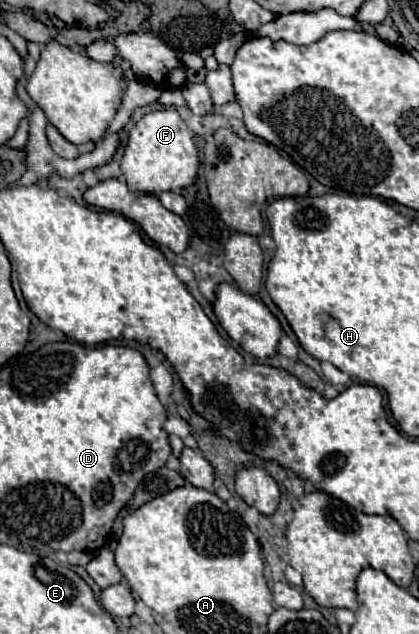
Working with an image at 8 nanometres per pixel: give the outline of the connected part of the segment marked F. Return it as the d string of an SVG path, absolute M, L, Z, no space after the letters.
M174 108L148 112L128 134L124 158L120 162L126 184L132 192L156 194L180 192L188 188L198 174L198 150L192 140L192 132Z

